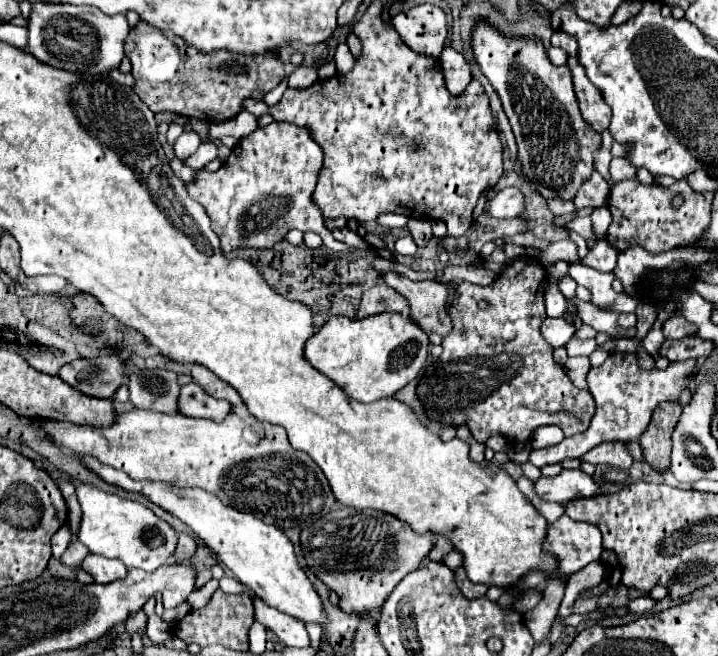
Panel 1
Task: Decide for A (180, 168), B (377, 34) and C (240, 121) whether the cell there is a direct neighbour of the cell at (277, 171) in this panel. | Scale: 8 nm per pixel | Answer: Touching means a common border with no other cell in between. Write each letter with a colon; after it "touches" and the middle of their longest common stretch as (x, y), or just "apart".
A: touches (194, 180)
B: touches (322, 160)
C: touches (248, 134)

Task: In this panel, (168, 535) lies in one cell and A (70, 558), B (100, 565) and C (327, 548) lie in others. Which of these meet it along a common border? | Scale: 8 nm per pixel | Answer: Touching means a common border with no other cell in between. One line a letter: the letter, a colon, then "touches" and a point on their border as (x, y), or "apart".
A: touches (83, 544)
B: touches (110, 557)
C: apart

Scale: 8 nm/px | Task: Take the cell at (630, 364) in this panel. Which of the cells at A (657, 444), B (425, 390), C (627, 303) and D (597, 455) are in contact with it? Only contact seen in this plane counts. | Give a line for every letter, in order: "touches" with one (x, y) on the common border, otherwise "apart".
A: touches (652, 414)
B: touches (592, 416)
C: apart
D: touches (602, 443)

